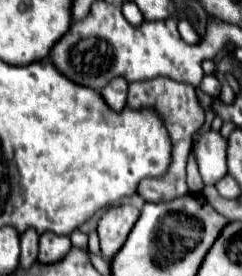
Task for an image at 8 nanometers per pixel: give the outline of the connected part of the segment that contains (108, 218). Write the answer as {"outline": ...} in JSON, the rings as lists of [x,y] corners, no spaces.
{"outline":[[[112,206],[102,214],[98,222],[98,236],[100,236],[102,256],[106,260],[112,260],[116,250],[122,248],[138,216],[140,210],[134,206]]]}

